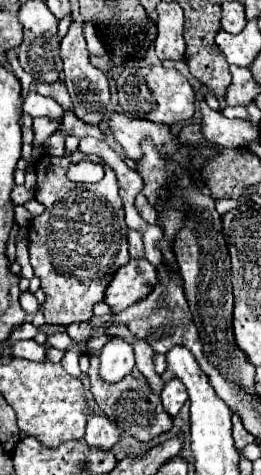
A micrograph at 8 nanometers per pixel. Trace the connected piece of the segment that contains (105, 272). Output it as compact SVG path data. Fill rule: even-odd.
M80 150L72 152L70 156L50 156L44 154L36 164L38 184L36 184L36 200L46 206L44 214L34 218L28 232L28 250L30 250L30 264L34 274L42 280L42 290L46 292L46 302L42 304L42 312L46 324L50 326L70 326L74 322L88 322L92 318L92 306L104 298L108 284L112 282L116 270L130 260L126 232L128 226L124 222L124 208L122 198L118 194L118 180L114 170L98 156L98 154L84 154ZM76 160L94 160L104 166L104 178L96 184L76 184L66 178L66 168Z

